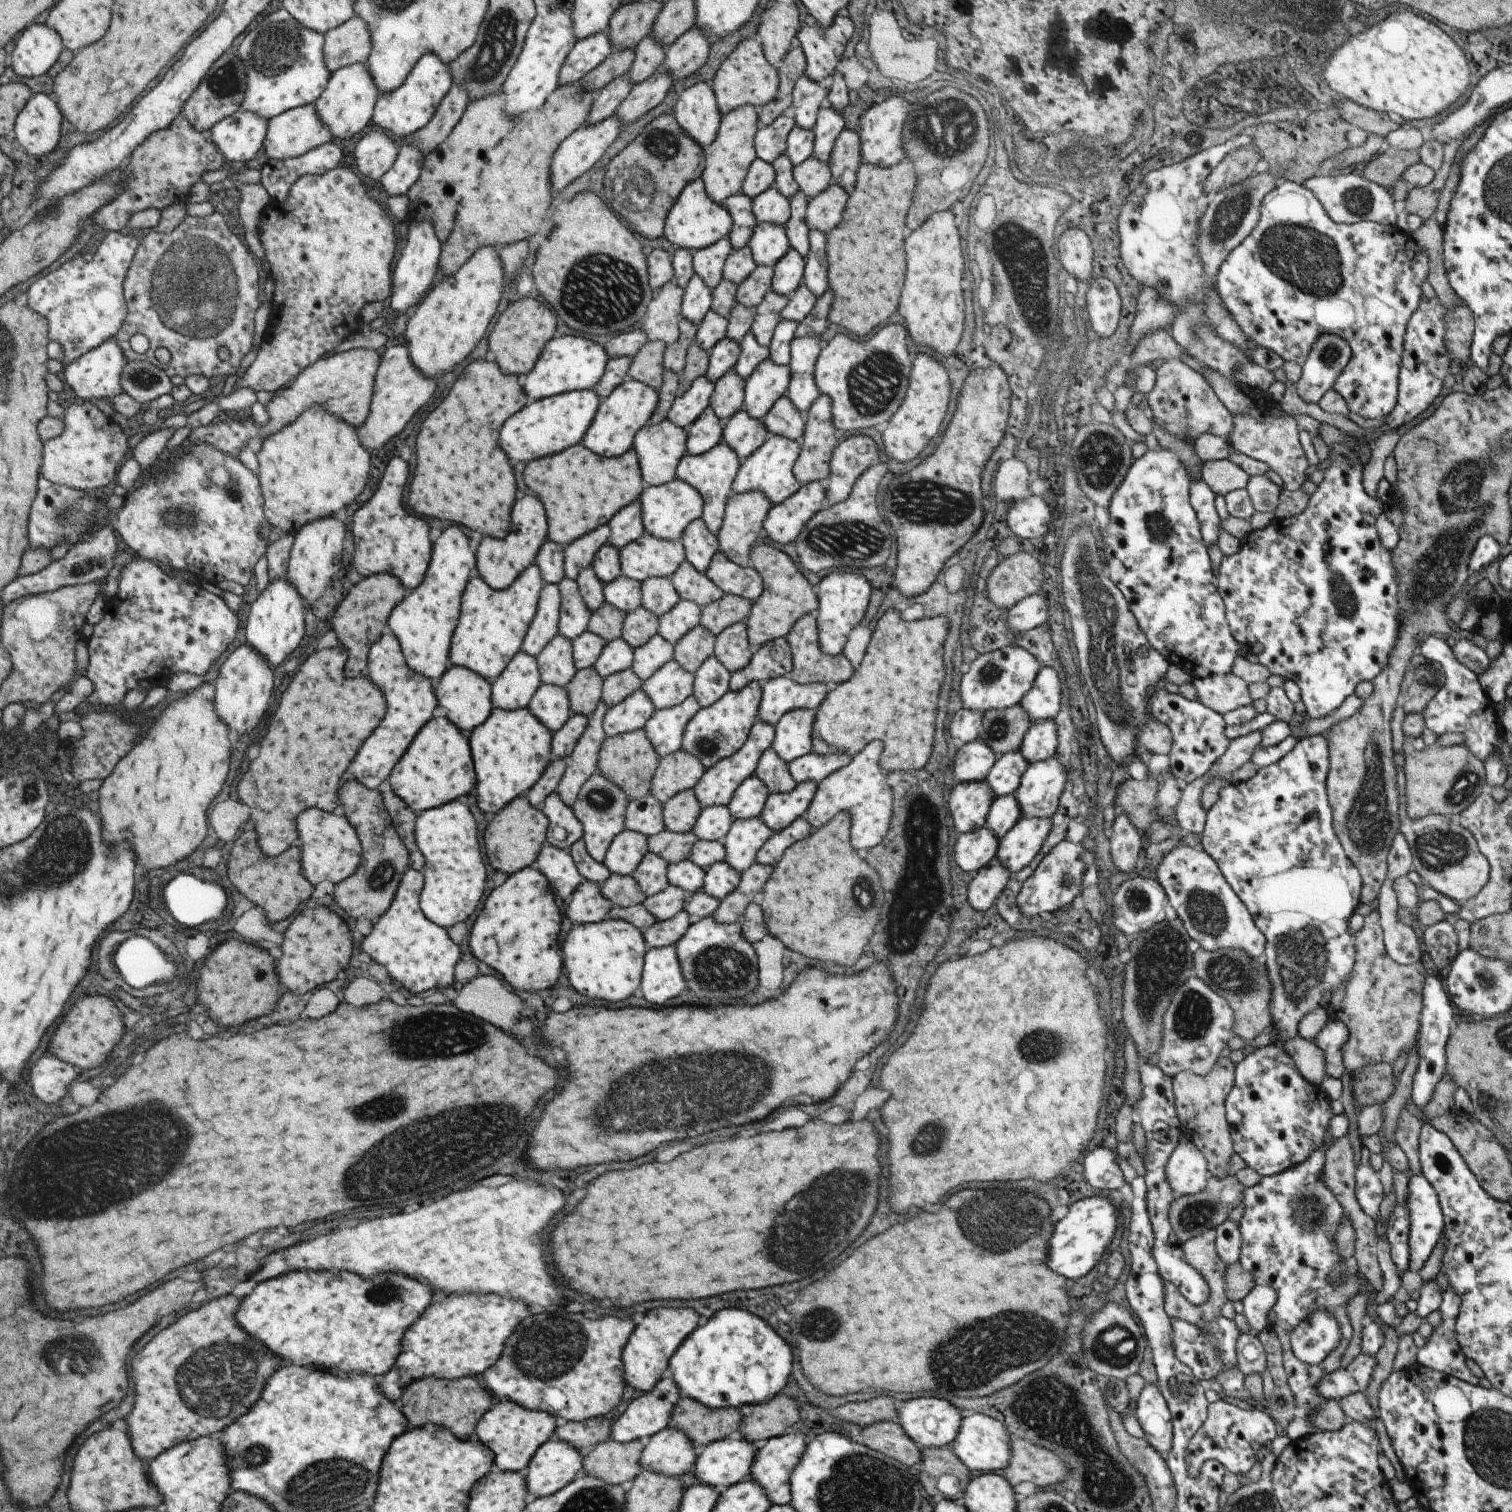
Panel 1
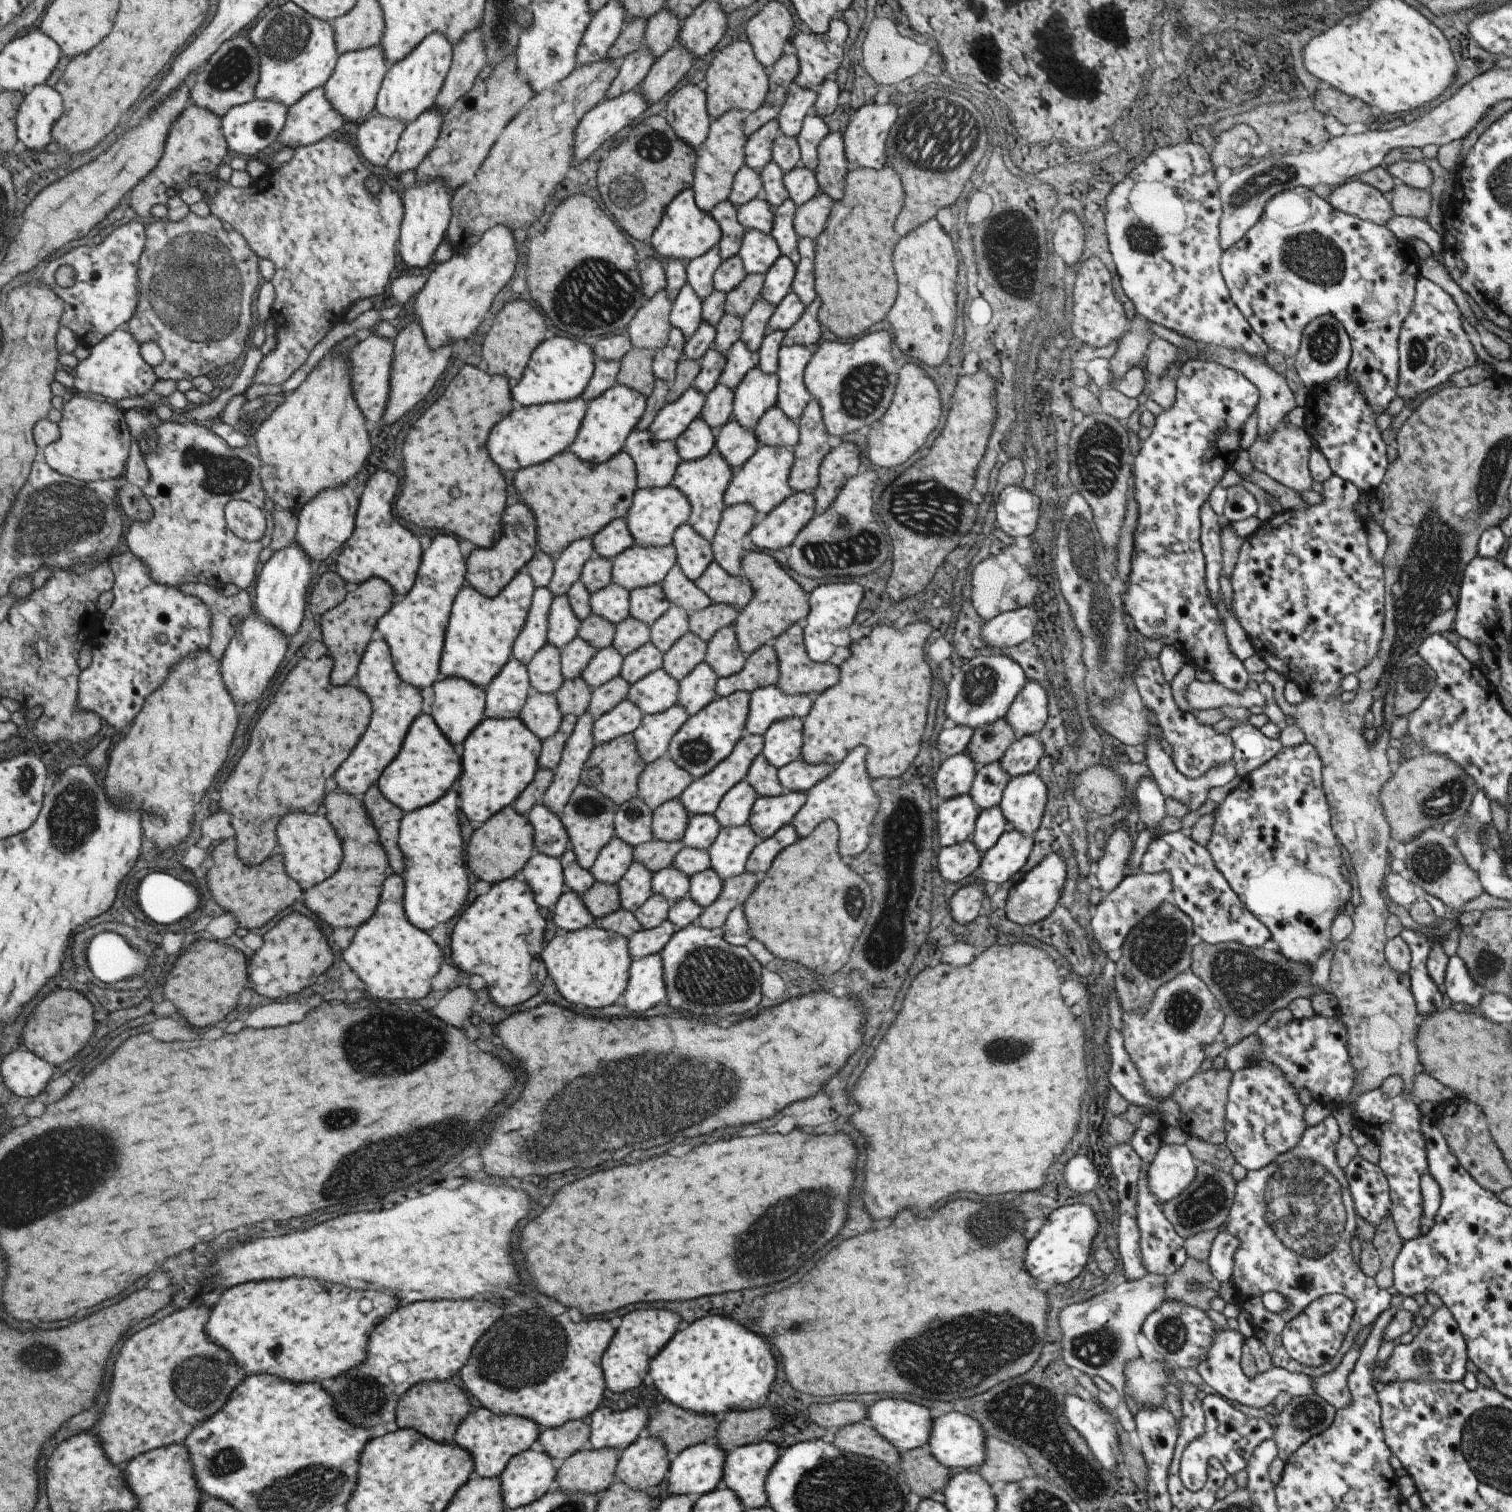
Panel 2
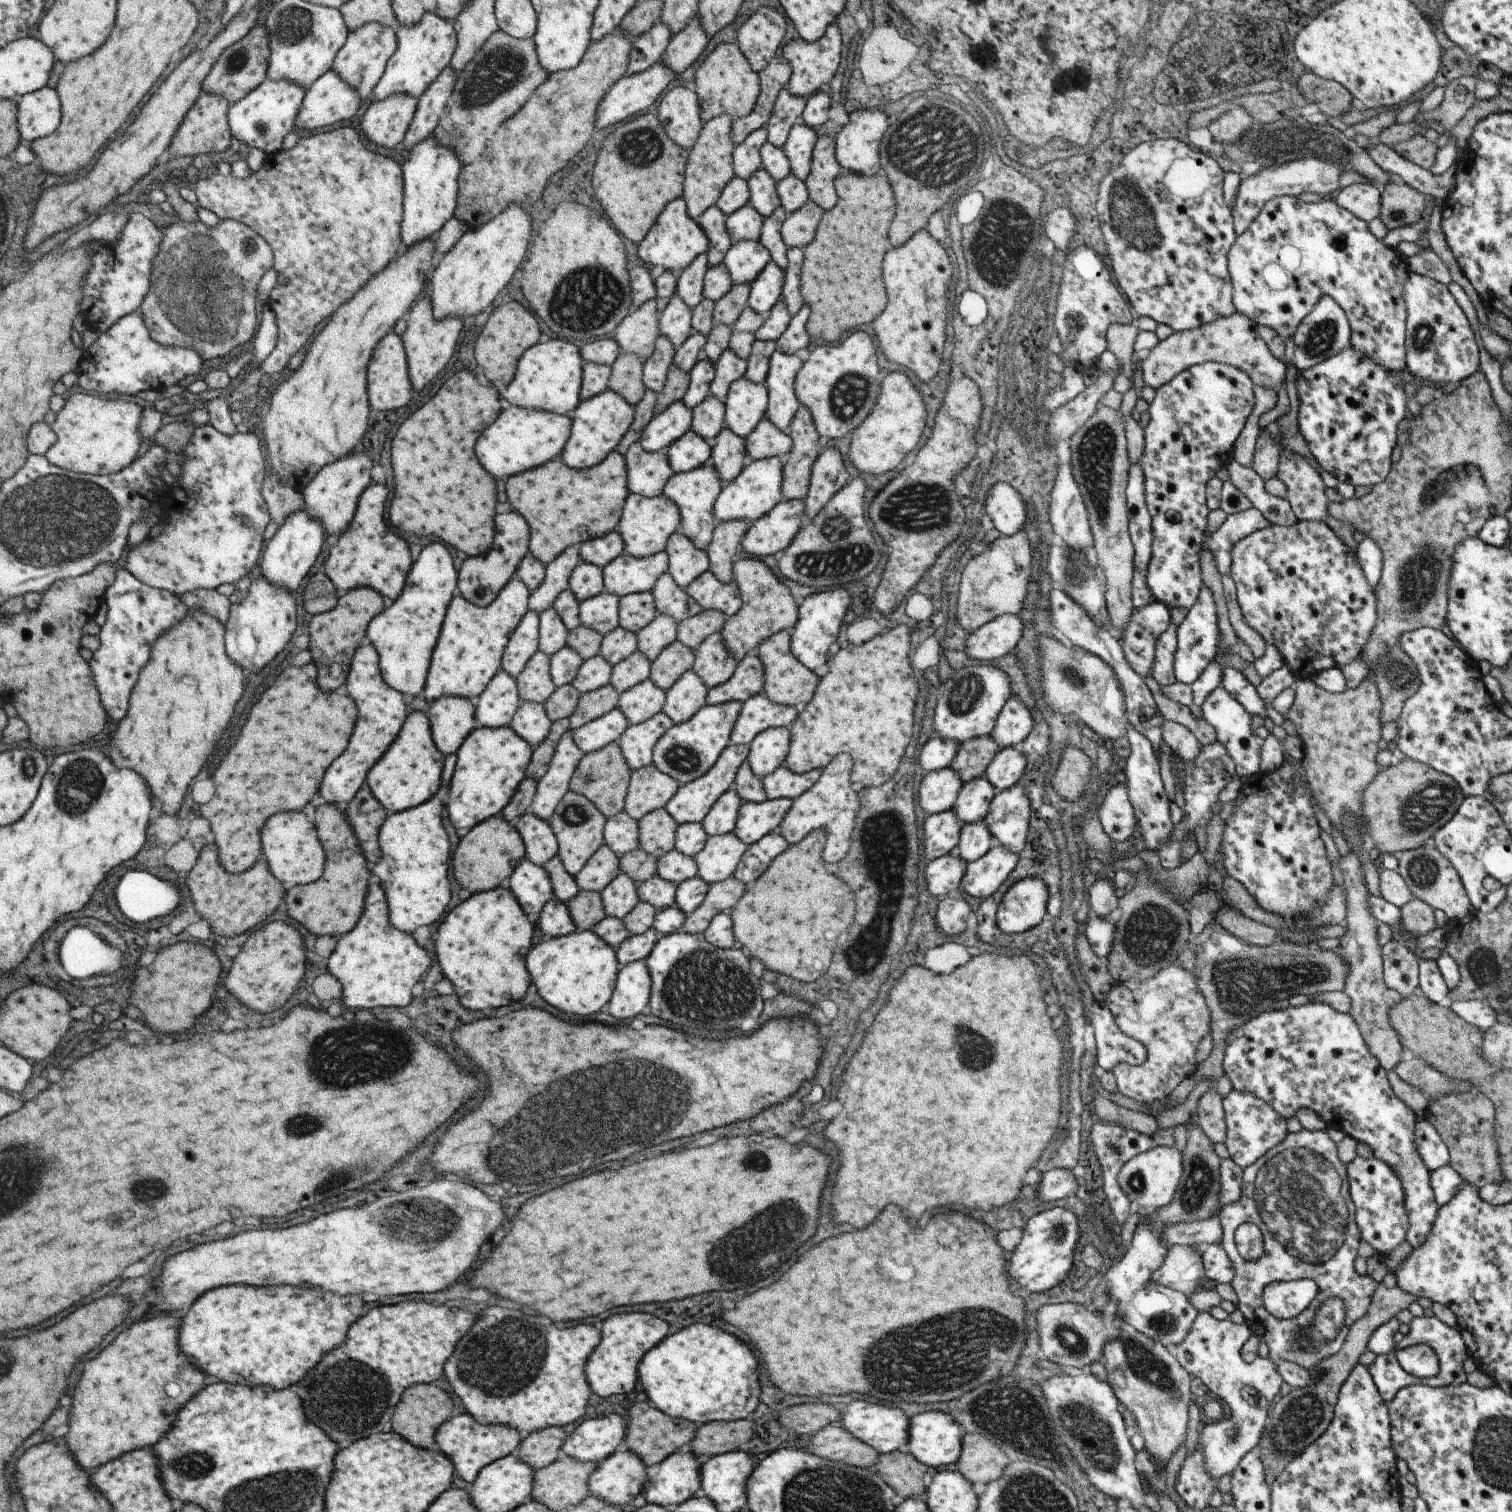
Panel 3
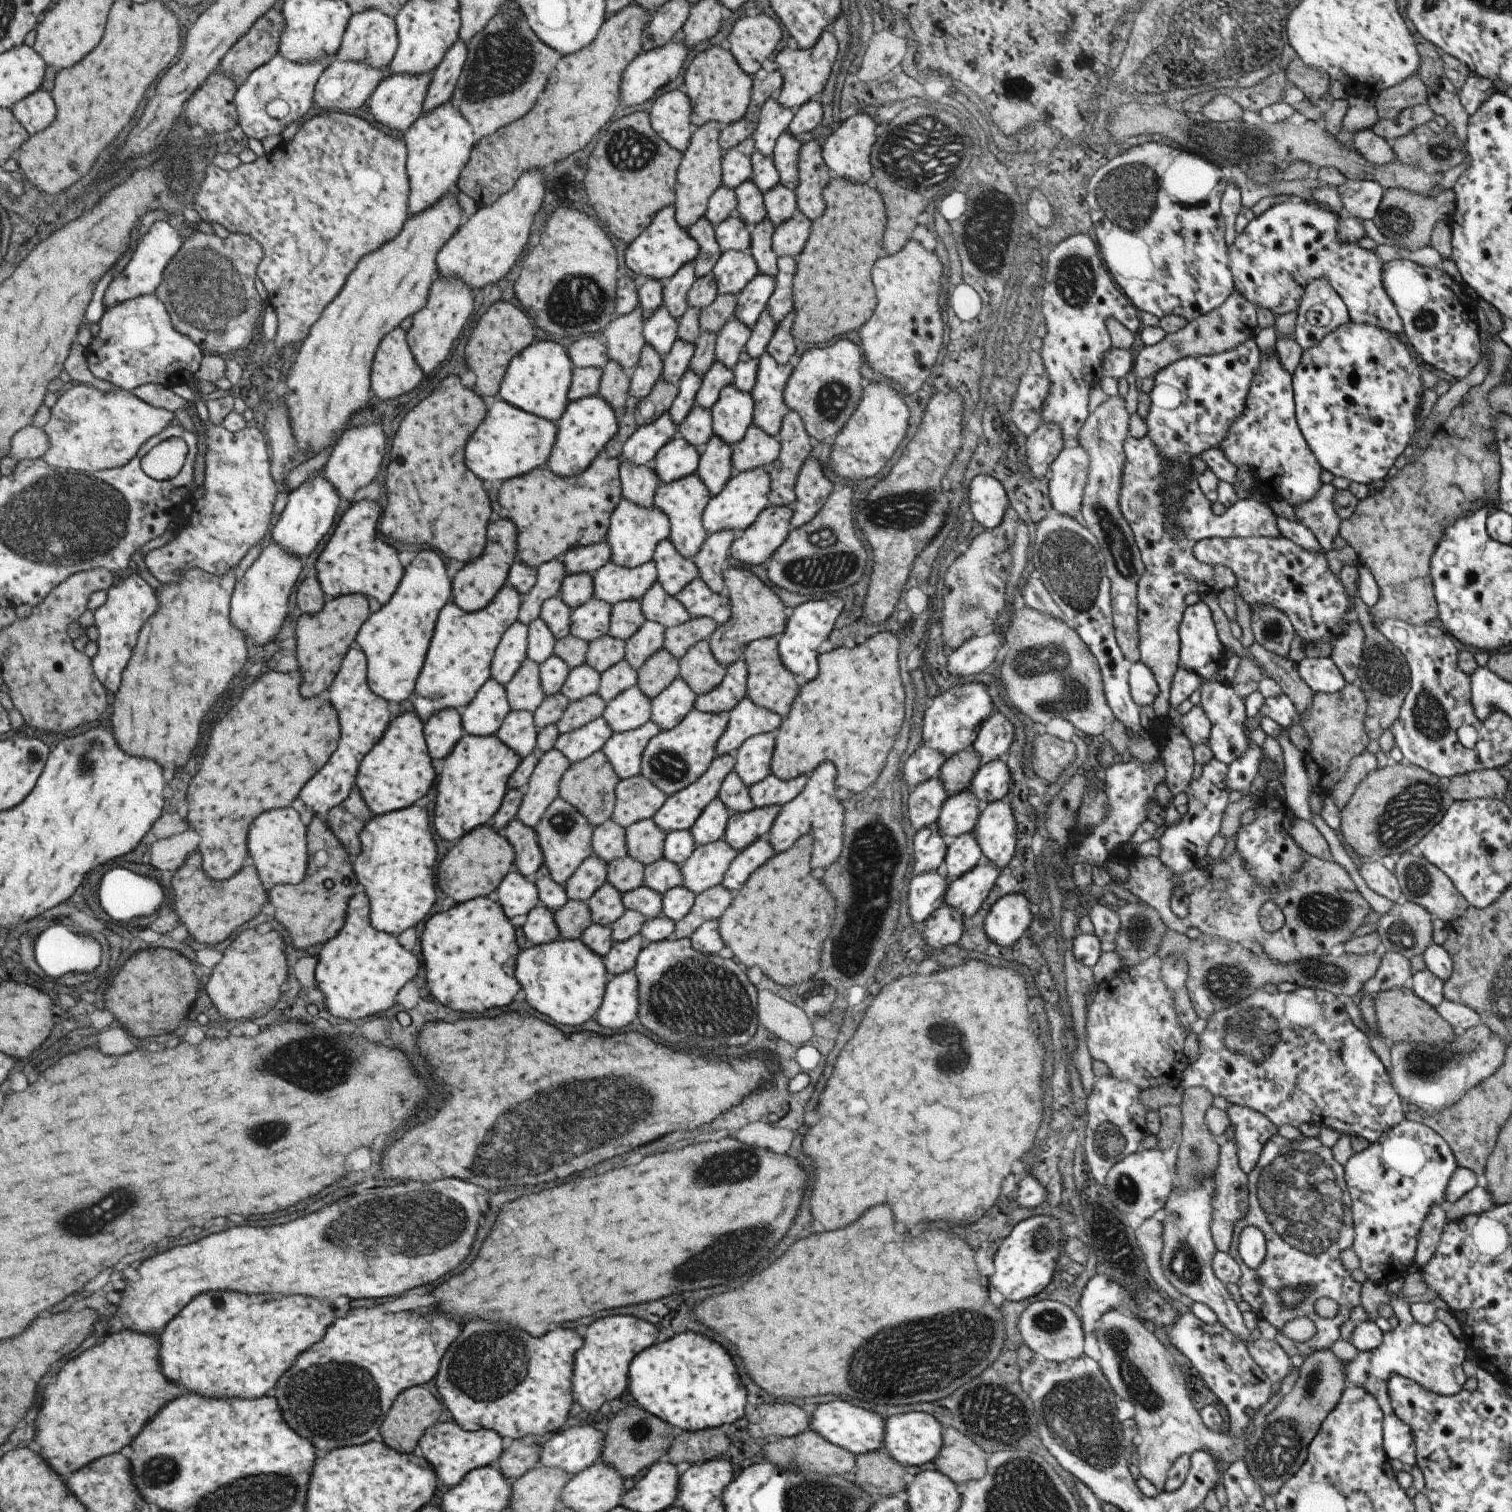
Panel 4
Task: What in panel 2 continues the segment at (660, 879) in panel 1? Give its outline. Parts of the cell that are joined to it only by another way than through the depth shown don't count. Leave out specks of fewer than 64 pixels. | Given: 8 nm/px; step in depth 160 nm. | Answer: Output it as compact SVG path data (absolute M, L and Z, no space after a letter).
M633 861L625 874L616 882L620 896L620 908L631 911L637 910L644 900L652 895L652 872L644 864Z

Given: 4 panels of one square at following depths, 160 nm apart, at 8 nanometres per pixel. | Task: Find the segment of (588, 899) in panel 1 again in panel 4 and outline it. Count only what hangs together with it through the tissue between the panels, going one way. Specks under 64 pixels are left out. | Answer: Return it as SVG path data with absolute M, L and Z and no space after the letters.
M539 902L526 914L527 920L522 925L524 937L534 945L545 944L555 939L559 939L559 931L554 921L553 910L548 909Z

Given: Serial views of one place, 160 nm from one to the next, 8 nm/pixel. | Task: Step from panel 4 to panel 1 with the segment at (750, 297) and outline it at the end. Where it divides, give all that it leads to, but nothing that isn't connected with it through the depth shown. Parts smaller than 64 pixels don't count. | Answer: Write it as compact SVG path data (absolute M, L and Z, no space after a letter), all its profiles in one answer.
M789 250L772 268L770 290L789 296L802 282L804 258L795 250Z

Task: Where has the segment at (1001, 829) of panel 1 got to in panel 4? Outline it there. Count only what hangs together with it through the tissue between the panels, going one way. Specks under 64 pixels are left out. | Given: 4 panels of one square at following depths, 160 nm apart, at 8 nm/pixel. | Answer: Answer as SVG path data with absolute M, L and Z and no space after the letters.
M969 831L947 842L941 871L950 882L970 871L983 859L974 834Z

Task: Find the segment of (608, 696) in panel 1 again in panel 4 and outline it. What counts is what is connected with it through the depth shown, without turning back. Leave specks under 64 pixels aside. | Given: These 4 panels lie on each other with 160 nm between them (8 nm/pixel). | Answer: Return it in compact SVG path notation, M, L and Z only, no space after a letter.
M593 693L576 701L571 701L559 717L555 726L561 733L571 732L587 722L602 716L606 702L597 694Z

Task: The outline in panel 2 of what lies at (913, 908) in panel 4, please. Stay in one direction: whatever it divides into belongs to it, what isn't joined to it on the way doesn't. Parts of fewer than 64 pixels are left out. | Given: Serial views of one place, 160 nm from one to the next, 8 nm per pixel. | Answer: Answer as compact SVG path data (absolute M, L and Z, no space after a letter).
M969 840L942 847L937 855L937 868L944 880L959 882L978 868L982 855Z

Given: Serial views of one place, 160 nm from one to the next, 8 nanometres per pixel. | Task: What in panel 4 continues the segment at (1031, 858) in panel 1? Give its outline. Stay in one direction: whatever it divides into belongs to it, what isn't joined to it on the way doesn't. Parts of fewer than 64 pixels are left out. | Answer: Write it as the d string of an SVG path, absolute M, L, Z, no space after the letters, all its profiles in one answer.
M982 859L970 871L949 882L943 903L955 908L963 919L969 918L987 898L1000 870L997 865Z

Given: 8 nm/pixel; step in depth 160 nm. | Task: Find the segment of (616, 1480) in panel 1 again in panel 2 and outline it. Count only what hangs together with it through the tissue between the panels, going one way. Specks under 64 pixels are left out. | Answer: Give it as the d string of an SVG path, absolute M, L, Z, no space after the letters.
M614 1448L581 1449L556 1470L553 1488L600 1495L616 1480L614 1473L619 1457L619 1451Z

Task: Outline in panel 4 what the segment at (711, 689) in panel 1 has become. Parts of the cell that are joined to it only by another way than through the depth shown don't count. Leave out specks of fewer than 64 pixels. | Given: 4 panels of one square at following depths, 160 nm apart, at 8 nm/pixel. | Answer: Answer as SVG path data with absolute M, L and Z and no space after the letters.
M677 676L669 686L650 700L650 720L661 731L668 731L694 708L696 694Z

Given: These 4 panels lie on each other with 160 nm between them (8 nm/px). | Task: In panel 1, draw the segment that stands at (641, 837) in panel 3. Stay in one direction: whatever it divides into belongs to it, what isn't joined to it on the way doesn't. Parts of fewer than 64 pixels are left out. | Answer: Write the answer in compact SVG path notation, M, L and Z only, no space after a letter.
M693 789L674 794L662 804L664 828L678 833L691 831L701 809Z

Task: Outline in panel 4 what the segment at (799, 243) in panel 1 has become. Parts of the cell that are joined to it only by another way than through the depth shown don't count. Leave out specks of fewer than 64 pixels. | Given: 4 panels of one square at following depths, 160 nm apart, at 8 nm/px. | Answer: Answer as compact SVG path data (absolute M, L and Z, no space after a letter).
M761 219L758 223L750 226L750 247L751 253L758 273L774 277L777 272L776 260L778 256L772 251L771 237L774 226L769 219Z

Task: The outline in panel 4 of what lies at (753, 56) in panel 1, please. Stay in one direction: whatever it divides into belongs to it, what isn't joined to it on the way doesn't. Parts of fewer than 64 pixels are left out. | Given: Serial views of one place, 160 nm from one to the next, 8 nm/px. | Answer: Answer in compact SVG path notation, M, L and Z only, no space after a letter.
M710 46L694 56L683 74L683 84L692 106L690 122L694 127L707 121L728 125L743 117L748 108L752 78L739 68L731 51L721 46Z

